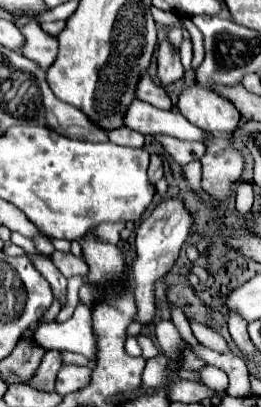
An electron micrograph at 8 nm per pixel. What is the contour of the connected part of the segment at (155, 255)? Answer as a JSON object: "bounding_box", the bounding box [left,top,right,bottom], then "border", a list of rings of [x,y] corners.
{"bounding_box":[131,195,193,325],"border":[[[179,195],[163,197],[159,201],[159,205],[151,211],[151,215],[141,219],[141,223],[135,231],[137,233],[137,237],[135,237],[137,257],[131,265],[131,281],[133,281],[133,293],[137,299],[137,307],[139,307],[135,319],[141,321],[143,325],[153,321],[153,317],[155,317],[155,303],[153,303],[155,287],[153,287],[153,283],[171,271],[175,259],[181,253],[181,245],[185,243],[185,239],[189,237],[191,231],[193,231],[193,215],[187,211],[187,207]]]}

